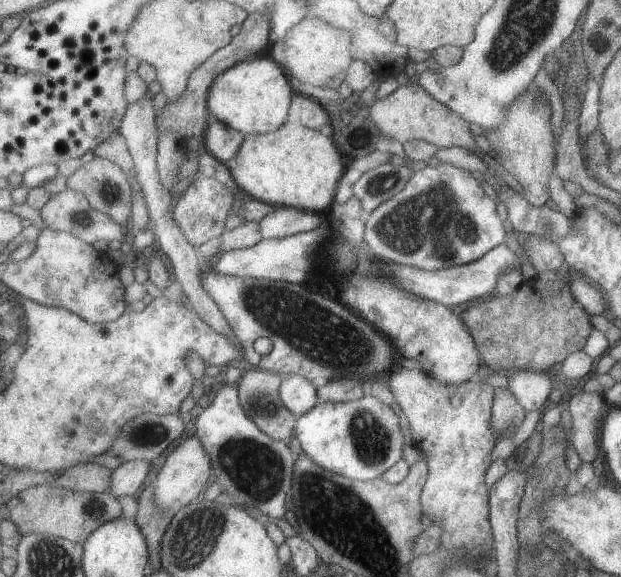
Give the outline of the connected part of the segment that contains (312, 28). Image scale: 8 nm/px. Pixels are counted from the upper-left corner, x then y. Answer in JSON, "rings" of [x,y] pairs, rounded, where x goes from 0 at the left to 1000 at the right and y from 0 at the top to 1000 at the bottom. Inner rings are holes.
{"rings":[[[499,28],[490,38],[477,43],[457,69],[457,94],[461,97],[461,118],[467,118],[464,128],[473,128],[486,144],[504,146],[510,151],[533,153],[548,156],[548,149],[559,140],[565,114],[568,113],[570,97],[567,97],[567,73],[570,62],[564,54],[549,50],[548,47],[531,42],[528,36],[517,33],[514,28]]]}

